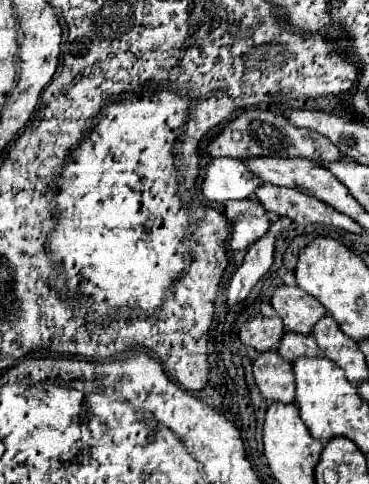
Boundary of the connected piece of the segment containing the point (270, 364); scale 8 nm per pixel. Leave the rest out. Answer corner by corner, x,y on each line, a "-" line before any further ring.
263,351
253,361
253,377
267,401
291,403
295,399
293,365
287,363
277,351

